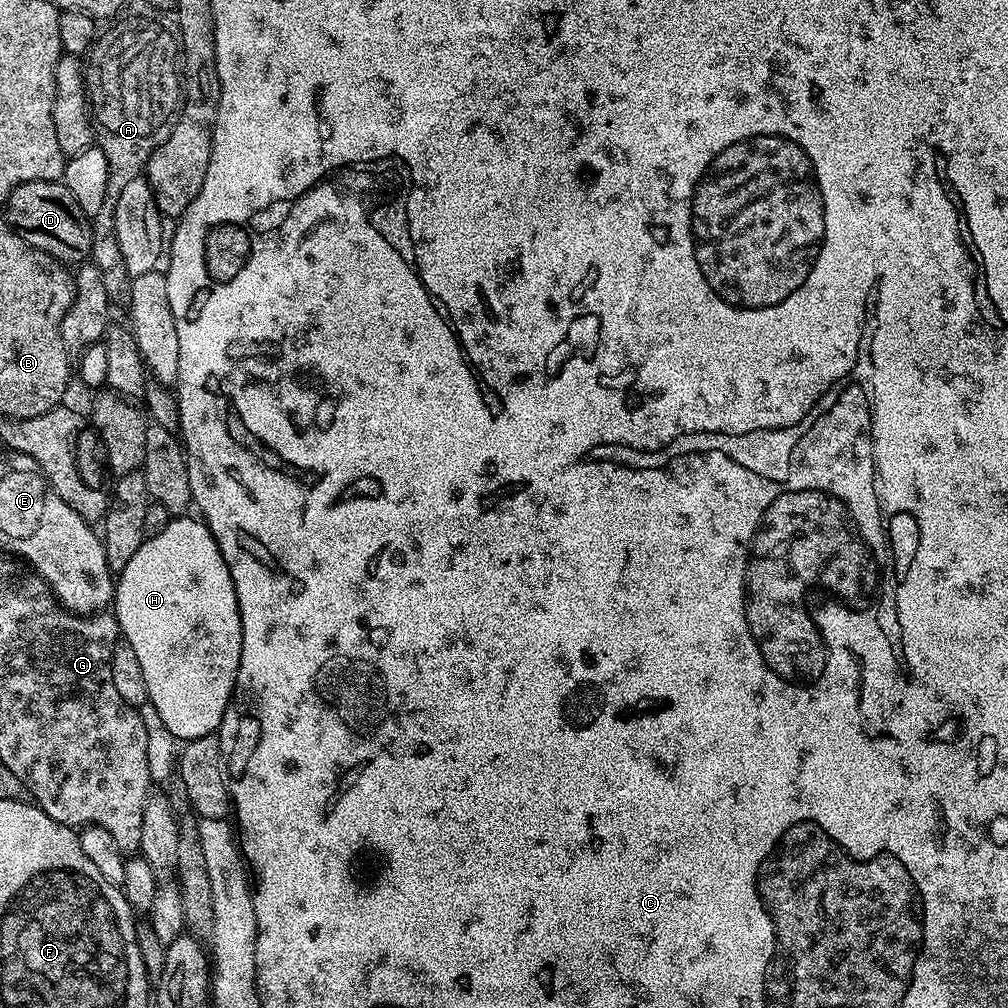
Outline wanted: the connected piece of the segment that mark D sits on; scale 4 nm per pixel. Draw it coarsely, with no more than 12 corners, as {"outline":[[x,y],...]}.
{"outline":[[60,180],[15,188],[6,219],[55,260],[84,262],[93,221]]}

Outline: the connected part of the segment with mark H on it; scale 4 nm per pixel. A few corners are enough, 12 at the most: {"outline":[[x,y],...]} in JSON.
{"outline":[[169,519],[114,584],[148,703],[180,742],[224,721],[242,654],[203,519]]}

